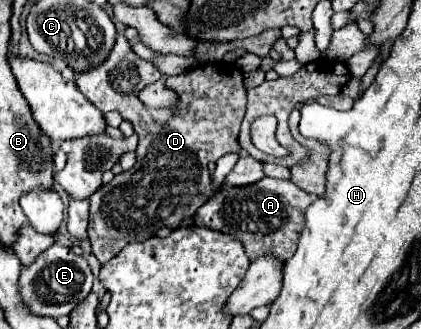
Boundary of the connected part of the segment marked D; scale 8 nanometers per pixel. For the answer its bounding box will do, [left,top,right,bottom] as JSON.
[79,35,247,263]

